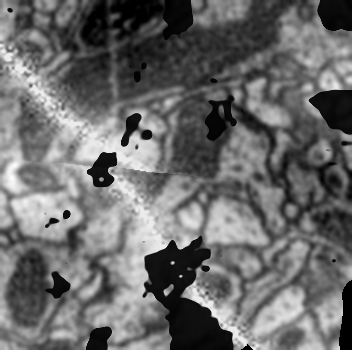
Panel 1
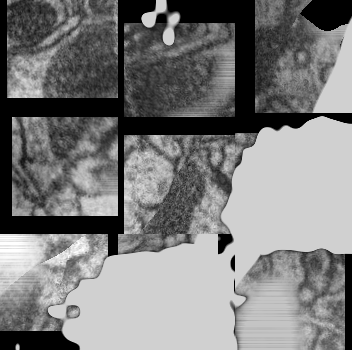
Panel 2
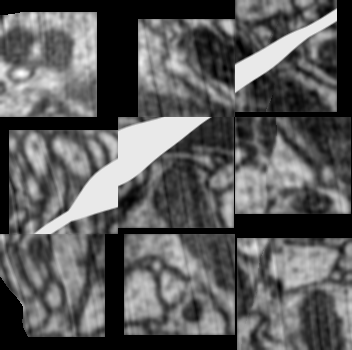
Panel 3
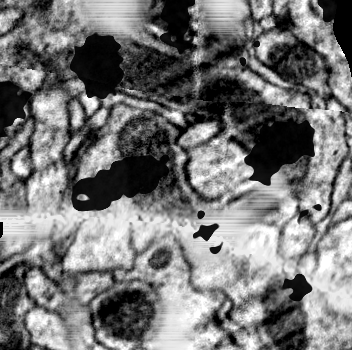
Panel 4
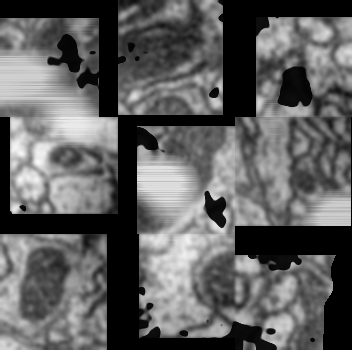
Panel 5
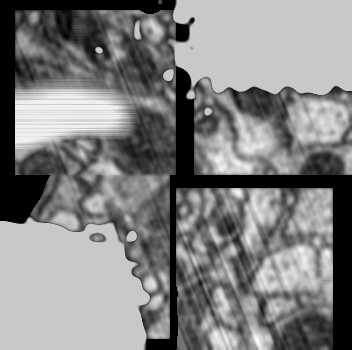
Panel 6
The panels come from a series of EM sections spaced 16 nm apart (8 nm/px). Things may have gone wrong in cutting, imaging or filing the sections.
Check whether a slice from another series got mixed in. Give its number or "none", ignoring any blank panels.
none

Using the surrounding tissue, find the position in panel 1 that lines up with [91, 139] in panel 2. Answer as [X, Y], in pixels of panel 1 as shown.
[59, 146]

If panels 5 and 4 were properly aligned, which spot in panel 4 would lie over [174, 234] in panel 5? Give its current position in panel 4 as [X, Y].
[187, 271]

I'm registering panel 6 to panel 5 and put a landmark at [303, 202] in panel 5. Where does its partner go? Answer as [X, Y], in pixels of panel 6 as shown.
[226, 246]

